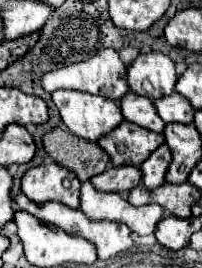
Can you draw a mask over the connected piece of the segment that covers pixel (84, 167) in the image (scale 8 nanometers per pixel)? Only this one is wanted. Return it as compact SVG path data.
M56 127L44 135L46 153L62 167L76 173L76 177L84 183L94 175L100 175L110 165L110 157L100 149L98 143L90 143L86 139L76 137L64 127Z

